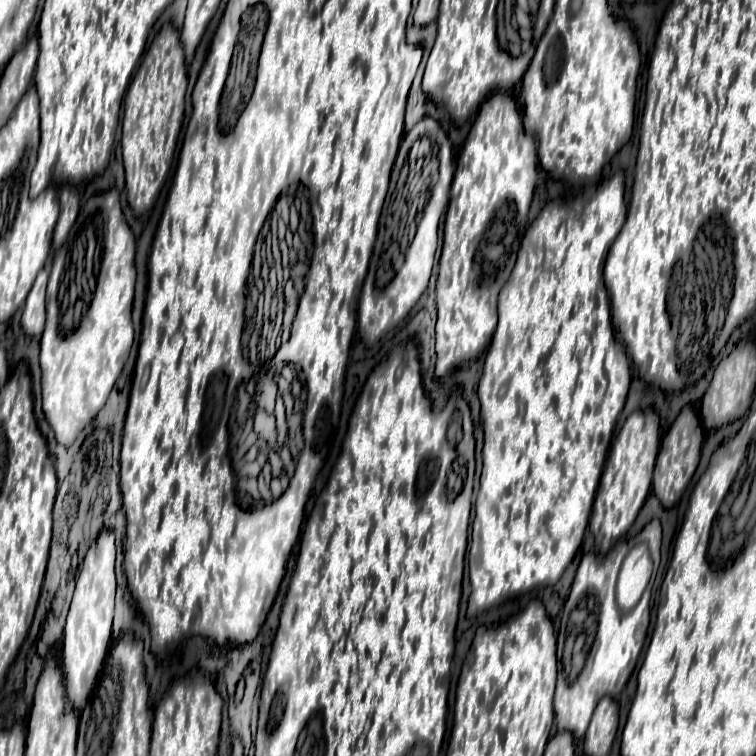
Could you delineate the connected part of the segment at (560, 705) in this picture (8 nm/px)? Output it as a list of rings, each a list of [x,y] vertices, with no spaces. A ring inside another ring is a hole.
[[[650,588],[644,592],[642,600],[634,606],[632,612],[622,612],[618,608],[616,600],[600,612],[596,640],[592,644],[592,650],[588,654],[588,660],[586,660],[582,674],[574,682],[568,683],[563,672],[558,671],[553,701],[555,714],[551,735],[568,730],[575,738],[584,738],[586,728],[590,724],[590,718],[598,706],[598,700],[604,696],[618,698],[620,692],[624,690],[624,686],[626,686],[626,682],[628,682],[628,678],[638,662],[638,656],[644,648],[648,626],[650,626]]]

